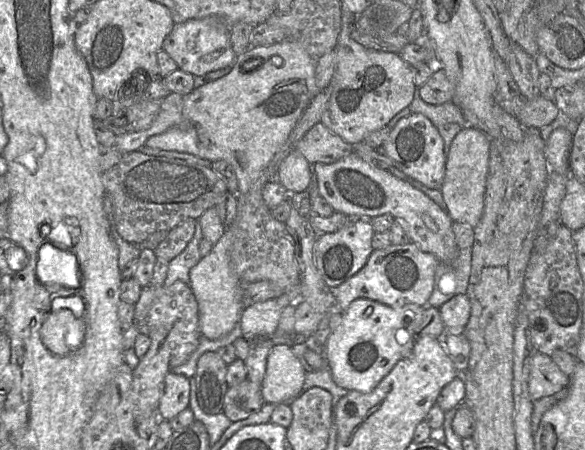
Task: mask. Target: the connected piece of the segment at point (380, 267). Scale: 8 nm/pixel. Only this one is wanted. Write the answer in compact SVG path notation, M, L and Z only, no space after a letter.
M415 243L391 244L383 249L374 249L366 264L357 273L337 287L331 288L331 290L343 312L357 298L378 301L393 308L402 307L406 304L426 306L434 288L435 271L438 264L439 260L432 253L423 252Z

